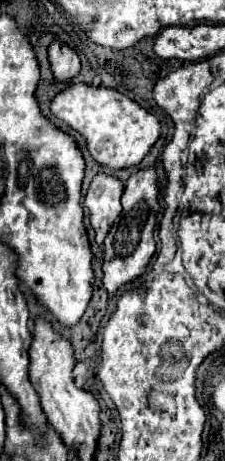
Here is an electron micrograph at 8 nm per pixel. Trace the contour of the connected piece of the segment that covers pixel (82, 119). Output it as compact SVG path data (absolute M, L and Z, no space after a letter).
M69 84L51 102L51 114L85 138L91 158L109 170L123 170L139 164L157 142L161 126L153 114L143 110L125 94L87 84Z

